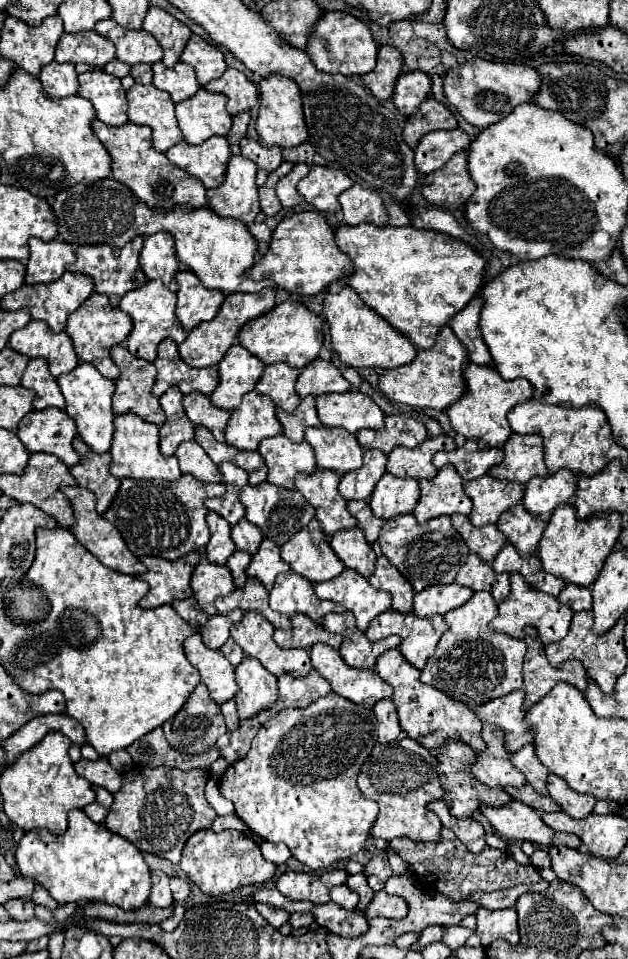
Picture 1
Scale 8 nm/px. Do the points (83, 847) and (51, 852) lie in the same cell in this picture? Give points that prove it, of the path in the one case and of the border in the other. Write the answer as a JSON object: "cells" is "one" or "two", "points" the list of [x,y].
{"cells":"one","points":[[67,851]]}

